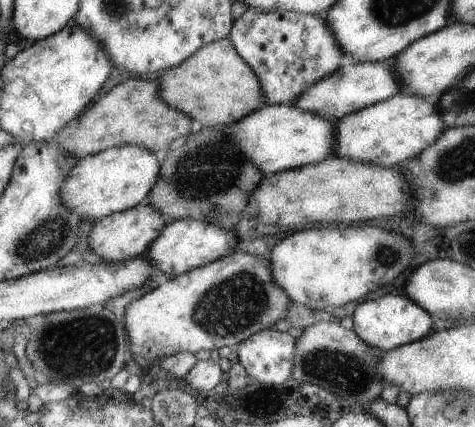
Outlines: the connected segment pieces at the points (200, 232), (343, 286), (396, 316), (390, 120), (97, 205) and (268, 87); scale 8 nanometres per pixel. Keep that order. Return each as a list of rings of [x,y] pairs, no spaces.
[[[181,219],[167,221],[160,236],[151,244],[145,252],[149,264],[169,277],[181,275],[183,272],[192,271],[193,268],[204,266],[214,262],[217,258],[235,250],[231,246],[235,240],[231,236],[233,230],[221,228],[220,225],[211,224],[194,219]]]
[[[325,225],[325,228],[301,230],[285,236],[277,242],[268,255],[271,262],[271,274],[274,284],[279,285],[291,298],[291,302],[299,303],[311,310],[329,310],[341,306],[345,302],[357,300],[367,292],[391,282],[411,260],[411,244],[405,236],[394,231],[371,226],[341,226]]]
[[[385,294],[374,300],[360,302],[352,313],[352,331],[368,346],[386,352],[405,343],[413,342],[431,333],[431,318],[409,297]]]
[[[398,92],[388,99],[362,108],[360,111],[355,111],[351,115],[345,115],[336,121],[335,146],[333,146],[332,154],[352,161],[381,165],[391,169],[403,163],[404,160],[412,159],[415,155],[419,155],[421,151],[425,150],[443,134],[443,130],[445,130],[443,117],[440,116],[436,101]]]
[[[123,144],[81,159],[73,174],[68,176],[68,183],[65,184],[65,206],[73,208],[83,219],[92,218],[95,220],[105,219],[115,212],[125,212],[139,205],[143,198],[147,197],[152,188],[159,181],[160,165],[153,152],[149,152],[143,146]]]
[[[247,7],[233,22],[228,37],[232,47],[256,73],[260,88],[264,89],[264,102],[270,105],[291,104],[325,76],[356,62],[350,53],[341,49],[324,14],[276,9],[257,13],[253,7]]]

